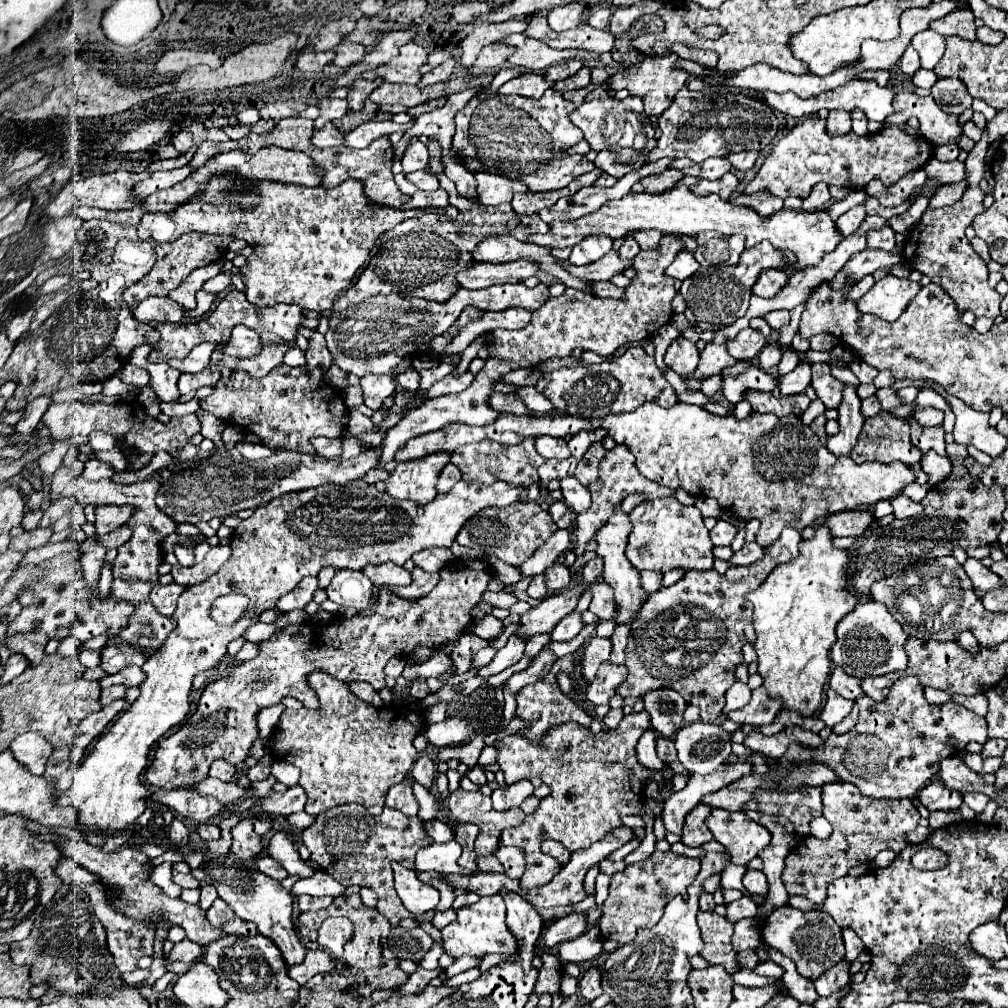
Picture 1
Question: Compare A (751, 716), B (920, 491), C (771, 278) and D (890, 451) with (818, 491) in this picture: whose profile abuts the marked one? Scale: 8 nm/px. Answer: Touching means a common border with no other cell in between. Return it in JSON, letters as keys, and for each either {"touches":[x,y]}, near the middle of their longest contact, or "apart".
{"A":"apart","B":{"touches":[906,486]},"C":"apart","D":{"touches":[879,462]}}

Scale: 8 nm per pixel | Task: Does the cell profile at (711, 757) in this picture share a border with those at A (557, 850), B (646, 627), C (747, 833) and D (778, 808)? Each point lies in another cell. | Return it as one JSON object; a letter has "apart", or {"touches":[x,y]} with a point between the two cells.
{"A":"apart","B":{"touches":[706,721]},"C":"apart","D":"apart"}

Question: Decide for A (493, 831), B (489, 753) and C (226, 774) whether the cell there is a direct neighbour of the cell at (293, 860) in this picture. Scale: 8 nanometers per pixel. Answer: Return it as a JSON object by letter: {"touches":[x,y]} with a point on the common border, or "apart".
{"A":"apart","B":"apart","C":"apart"}

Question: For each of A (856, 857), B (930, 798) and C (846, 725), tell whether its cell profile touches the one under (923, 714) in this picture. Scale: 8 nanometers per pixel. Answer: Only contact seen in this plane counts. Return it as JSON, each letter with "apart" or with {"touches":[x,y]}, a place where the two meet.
{"A":{"touches":[872,796]},"B":{"touches":[925,784]},"C":{"touches":[856,719]}}

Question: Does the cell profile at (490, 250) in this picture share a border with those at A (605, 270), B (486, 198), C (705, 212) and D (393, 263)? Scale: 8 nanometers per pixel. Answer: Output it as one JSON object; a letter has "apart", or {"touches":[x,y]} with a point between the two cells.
{"A":{"touches":[570,273]},"B":"apart","C":{"touches":[538,244]},"D":{"touches":[512,236]}}

